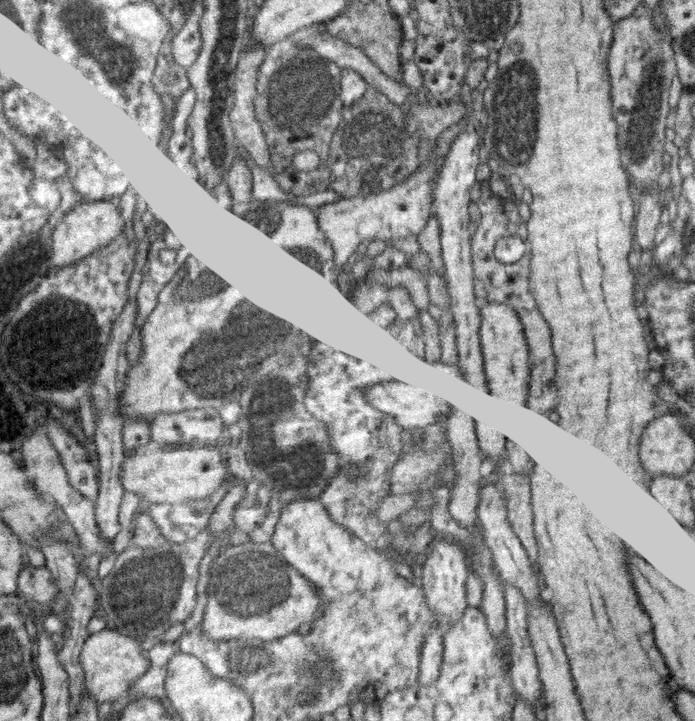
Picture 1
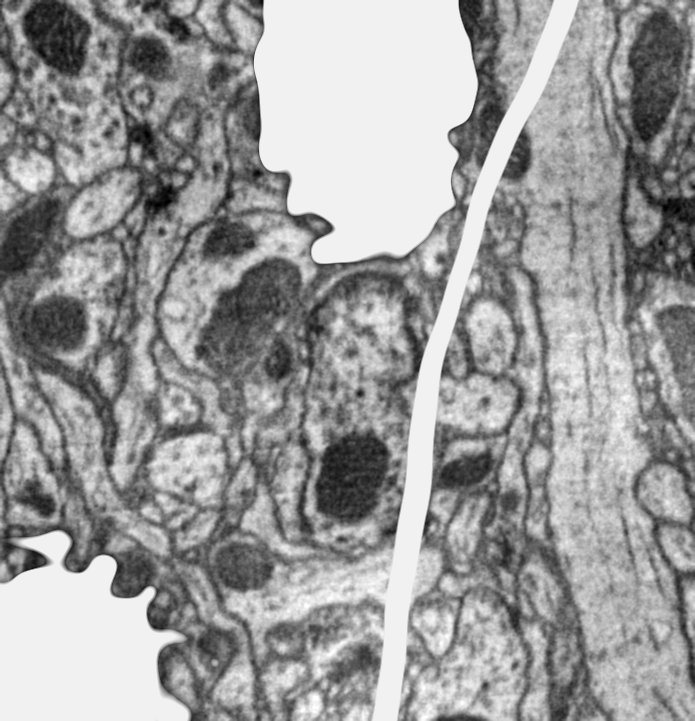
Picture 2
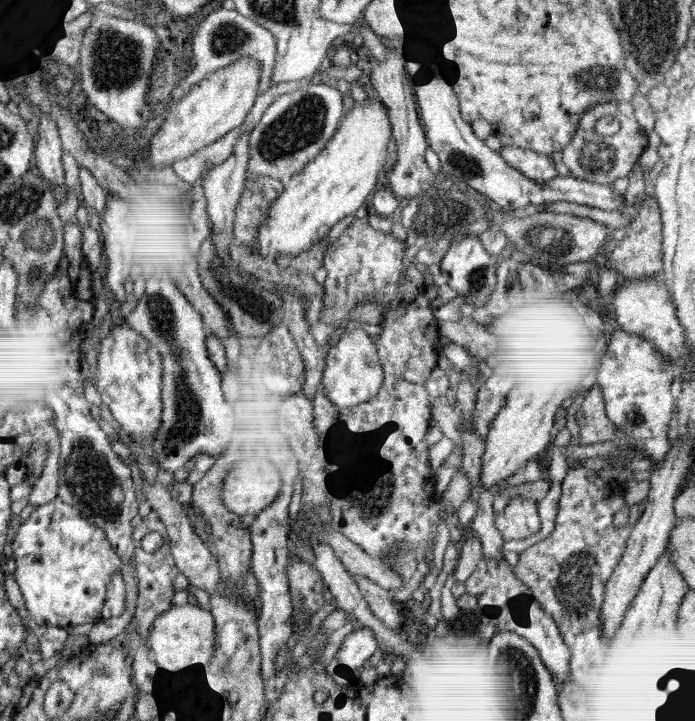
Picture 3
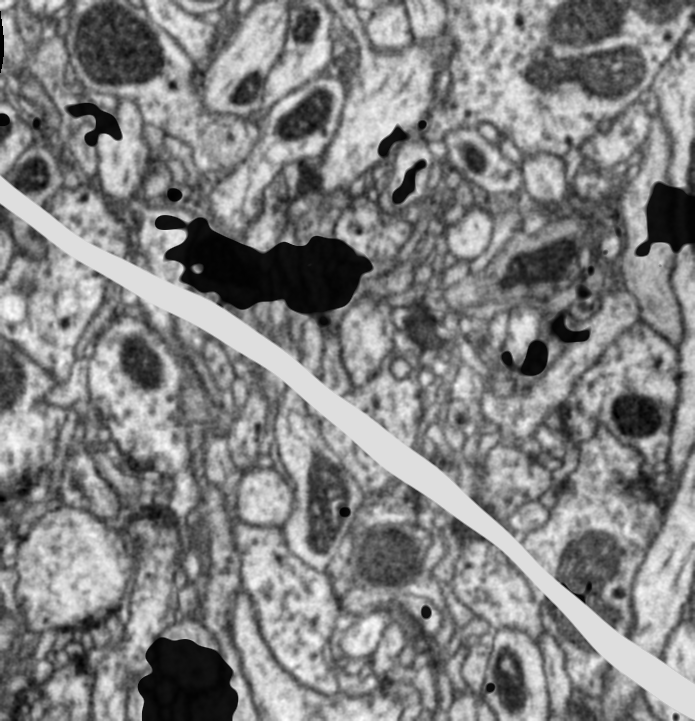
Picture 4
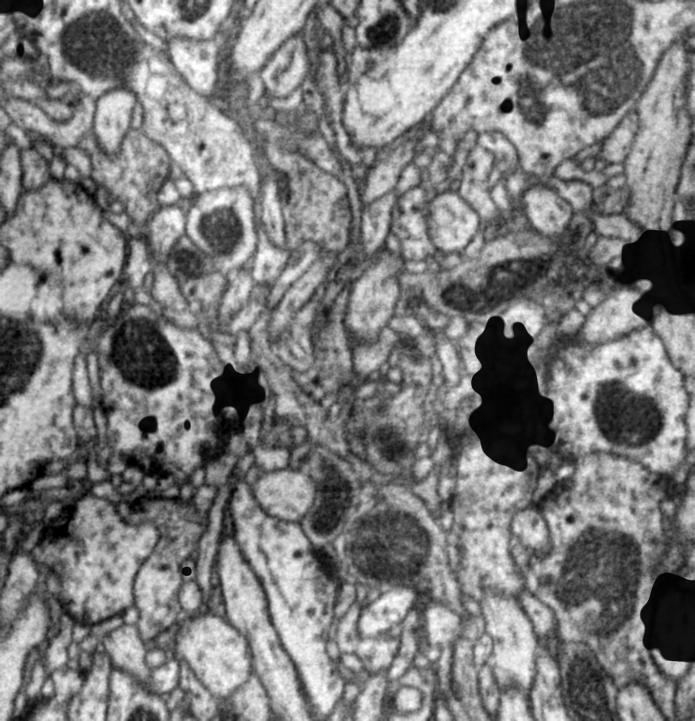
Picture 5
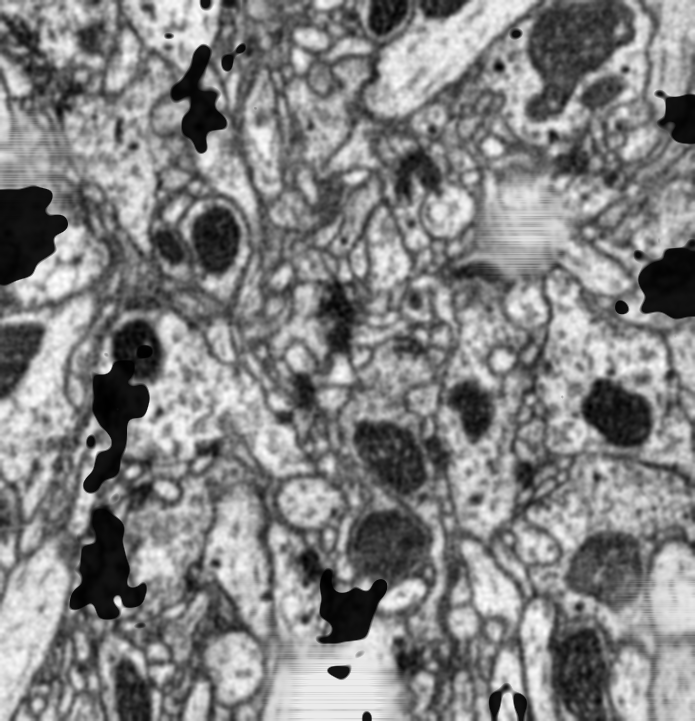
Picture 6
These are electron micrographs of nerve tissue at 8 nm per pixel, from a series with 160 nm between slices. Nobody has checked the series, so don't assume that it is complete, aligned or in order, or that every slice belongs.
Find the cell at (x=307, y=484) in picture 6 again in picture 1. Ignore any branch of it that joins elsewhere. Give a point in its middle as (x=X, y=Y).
(x=171, y=477)

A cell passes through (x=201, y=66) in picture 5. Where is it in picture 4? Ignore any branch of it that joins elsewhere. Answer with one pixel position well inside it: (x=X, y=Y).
(x=197, y=37)

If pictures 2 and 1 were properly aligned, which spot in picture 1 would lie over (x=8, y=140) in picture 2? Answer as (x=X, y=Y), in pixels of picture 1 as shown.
(x=5, y=156)

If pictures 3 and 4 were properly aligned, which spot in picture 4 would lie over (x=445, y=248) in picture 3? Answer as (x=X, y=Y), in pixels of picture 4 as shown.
(x=451, y=240)

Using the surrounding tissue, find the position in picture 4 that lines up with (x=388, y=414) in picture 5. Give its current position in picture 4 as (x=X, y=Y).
(x=397, y=402)

